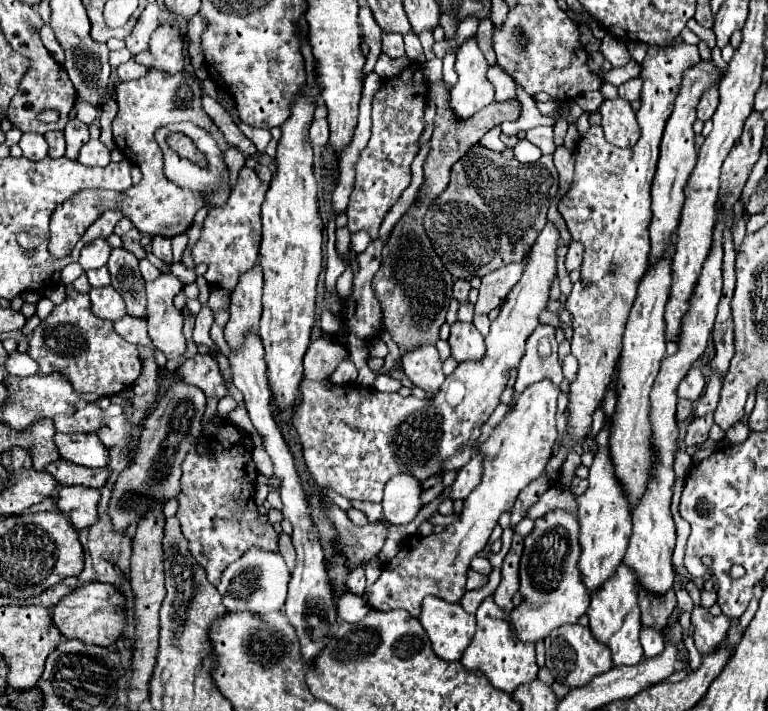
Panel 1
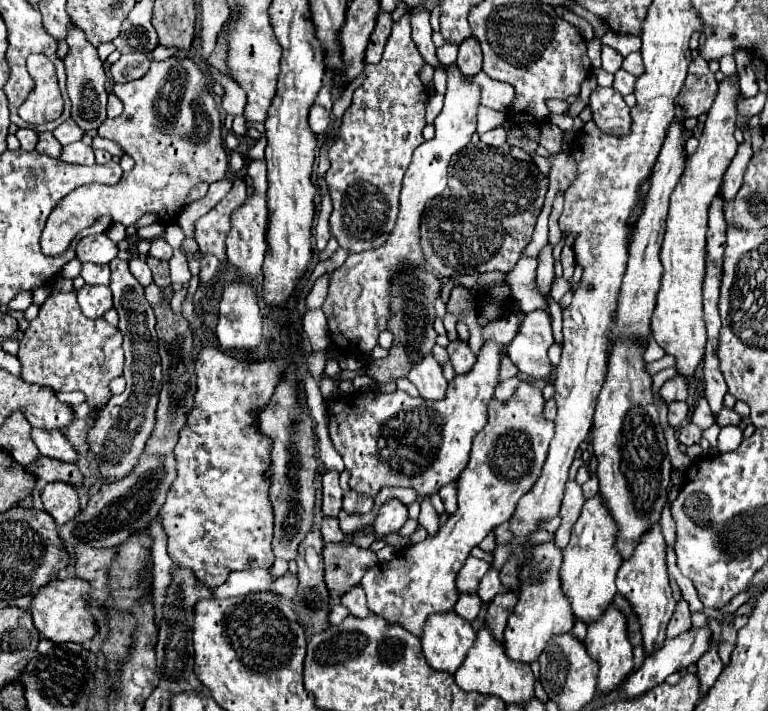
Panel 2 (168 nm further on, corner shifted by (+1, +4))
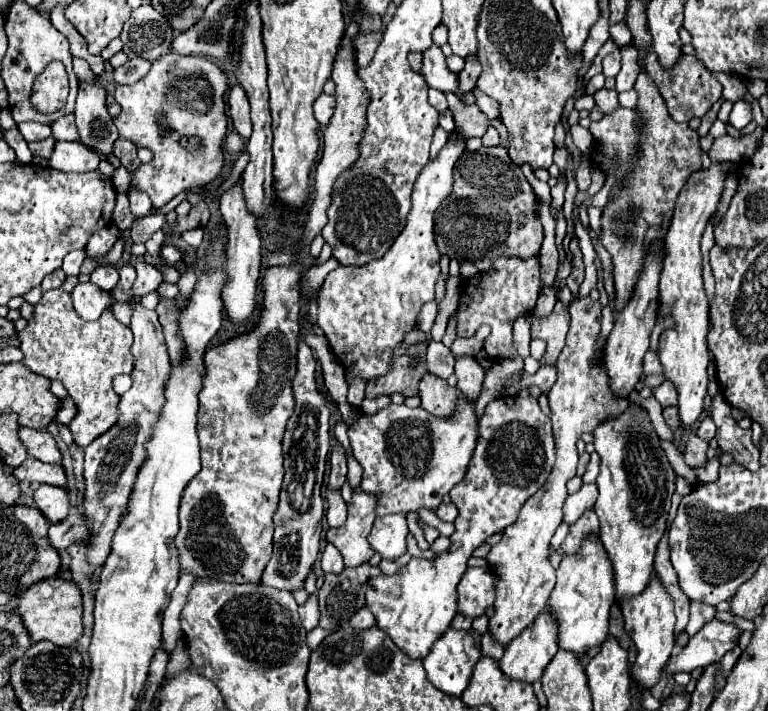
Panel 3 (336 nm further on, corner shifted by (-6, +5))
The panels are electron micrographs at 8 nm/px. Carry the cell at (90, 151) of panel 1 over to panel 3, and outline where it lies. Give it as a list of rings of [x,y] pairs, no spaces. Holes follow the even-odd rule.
[[[58,141],[54,145],[52,157],[48,159],[48,167],[60,169],[60,171],[92,171],[100,163],[100,157],[92,153],[90,149],[84,149],[84,145],[76,143],[64,143]]]

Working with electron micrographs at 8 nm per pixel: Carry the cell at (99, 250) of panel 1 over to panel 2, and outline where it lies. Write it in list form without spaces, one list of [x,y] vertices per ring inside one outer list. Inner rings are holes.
[[[107,234],[85,236],[77,242],[77,258],[81,262],[93,264],[109,264],[117,256],[119,248]]]

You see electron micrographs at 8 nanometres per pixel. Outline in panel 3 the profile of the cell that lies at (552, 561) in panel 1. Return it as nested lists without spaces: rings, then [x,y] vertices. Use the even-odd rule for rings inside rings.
[[[544,611],[516,641],[506,647],[498,665],[508,679],[532,685],[542,677],[556,651],[556,623]]]

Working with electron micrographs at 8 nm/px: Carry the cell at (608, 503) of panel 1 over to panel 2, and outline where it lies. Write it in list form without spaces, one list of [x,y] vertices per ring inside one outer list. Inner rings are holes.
[[[595,494],[583,504],[581,516],[571,532],[571,542],[563,550],[563,564],[561,564],[561,584],[565,596],[569,596],[575,618],[587,624],[603,614],[603,610],[617,592],[615,574],[623,558],[615,544],[617,544],[617,524],[613,522],[613,516],[609,514],[603,498]]]

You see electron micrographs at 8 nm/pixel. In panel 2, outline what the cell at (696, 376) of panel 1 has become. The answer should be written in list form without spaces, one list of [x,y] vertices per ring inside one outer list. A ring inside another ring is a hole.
[[[677,374],[675,378],[667,380],[661,388],[661,396],[665,398],[665,402],[673,402],[673,400],[687,400],[687,394],[689,394],[689,386],[687,386],[687,380]]]

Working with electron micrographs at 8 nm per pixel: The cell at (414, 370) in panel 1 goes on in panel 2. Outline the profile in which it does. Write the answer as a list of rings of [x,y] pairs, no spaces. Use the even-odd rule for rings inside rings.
[[[427,354],[421,362],[417,362],[409,376],[407,376],[419,390],[419,394],[423,398],[429,400],[439,400],[445,396],[447,390],[447,380],[443,376],[443,370],[439,366],[439,362],[433,358],[433,354]]]

